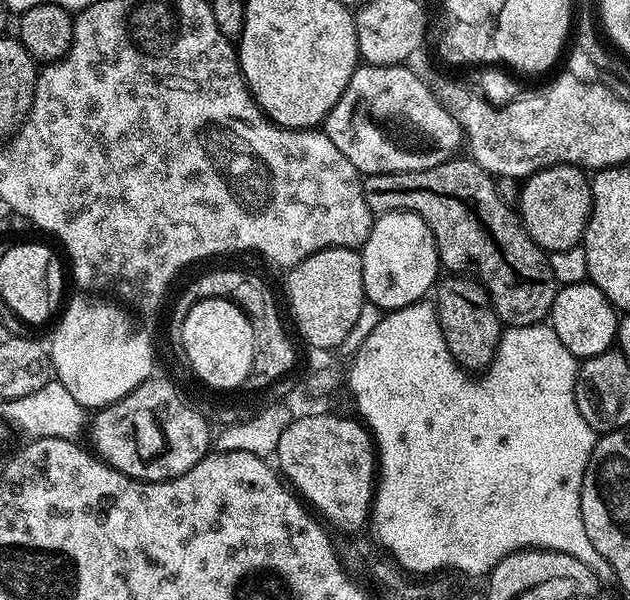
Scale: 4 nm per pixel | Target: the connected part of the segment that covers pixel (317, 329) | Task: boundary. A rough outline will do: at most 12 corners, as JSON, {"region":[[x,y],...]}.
{"region":[[325,248],[289,269],[289,319],[338,348],[368,301],[361,251]]}

